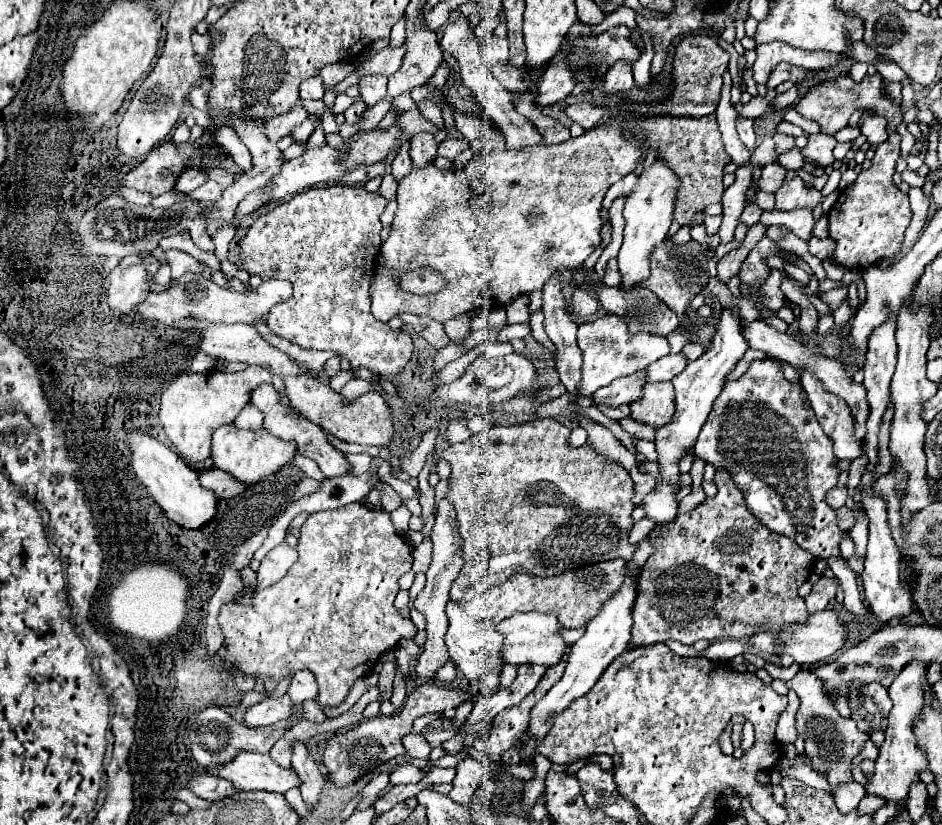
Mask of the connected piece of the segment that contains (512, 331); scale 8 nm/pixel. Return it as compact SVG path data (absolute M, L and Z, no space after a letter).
M504 325L498 333L498 343L508 343L512 339L522 339L530 333L530 325Z

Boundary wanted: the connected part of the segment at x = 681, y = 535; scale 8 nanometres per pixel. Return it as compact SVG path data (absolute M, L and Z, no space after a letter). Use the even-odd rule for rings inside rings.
M716 469L714 483L718 487L716 497L706 497L690 513L678 515L670 525L660 525L648 535L654 555L644 563L636 577L636 599L632 607L634 625L630 635L636 647L658 641L664 643L666 639L692 645L698 639L742 639L762 631L770 631L774 635L792 633L792 625L806 625L810 617L806 601L798 597L798 587L812 573L812 553L756 521L756 517L748 513L744 495L732 481L728 469Z

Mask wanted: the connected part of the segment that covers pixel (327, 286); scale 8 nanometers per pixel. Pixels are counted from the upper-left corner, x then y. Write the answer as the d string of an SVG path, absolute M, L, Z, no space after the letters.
M362 185L312 187L312 189L308 189L308 191L302 191L300 195L294 195L290 201L296 203L294 209L292 209L290 203L286 201L286 203L274 207L272 211L260 215L260 217L254 221L254 225L248 229L246 237L242 239L242 265L240 265L242 269L246 269L248 273L254 273L254 275L260 275L264 281L266 281L266 279L288 279L288 281L292 281L292 287L294 287L292 299L282 301L282 305L272 307L272 313L268 315L268 321L266 321L268 327L270 327L270 331L274 331L278 337L282 337L282 339L286 339L286 341L290 341L290 343L302 347L302 349L336 351L340 357L344 357L344 359L350 361L352 371L356 371L356 369L368 369L368 371L374 375L374 379L386 379L386 377L398 375L398 373L404 369L404 365L408 363L410 355L412 355L412 339L410 339L410 335L408 335L406 331L400 331L400 329L392 331L386 323L376 321L376 319L372 317L372 313L370 313L370 295L368 295L368 287L370 287L370 281L372 281L372 277L374 277L376 255L380 253L380 243L382 243L382 241L380 241L380 231L382 231L380 213L384 211L384 207L386 207L388 201L386 201L380 193L368 193L366 187L362 187Z

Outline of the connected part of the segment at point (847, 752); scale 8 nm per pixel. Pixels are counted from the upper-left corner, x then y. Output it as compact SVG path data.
M800 669L798 675L788 681L788 687L796 689L796 693L800 697L800 711L796 715L796 719L798 719L796 729L798 729L798 735L806 743L804 753L812 761L812 769L822 773L822 775L826 773L826 781L834 791L844 783L852 783L852 773L850 773L852 761L856 755L862 753L864 743L870 739L870 735L858 731L858 727L852 719L840 717L834 703L824 695L822 681L818 677L814 677L814 673L810 673L808 669Z

